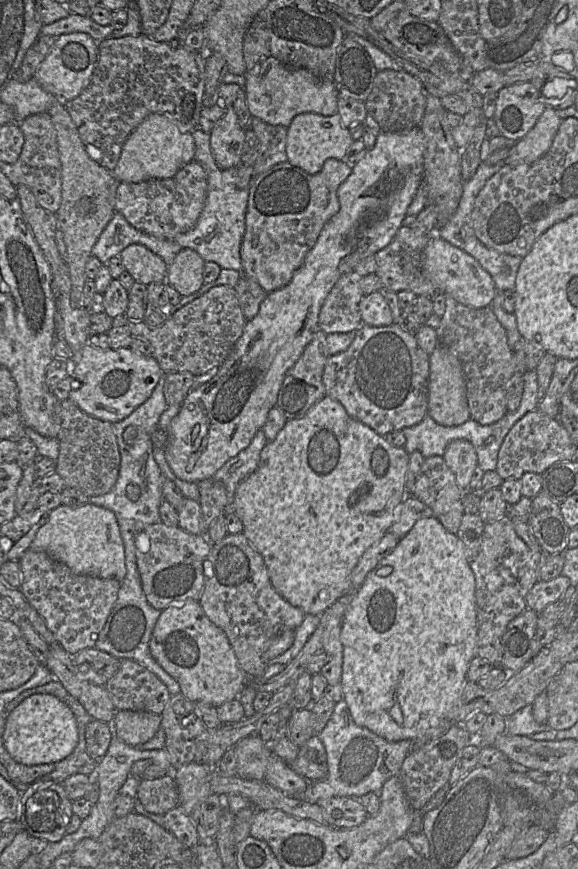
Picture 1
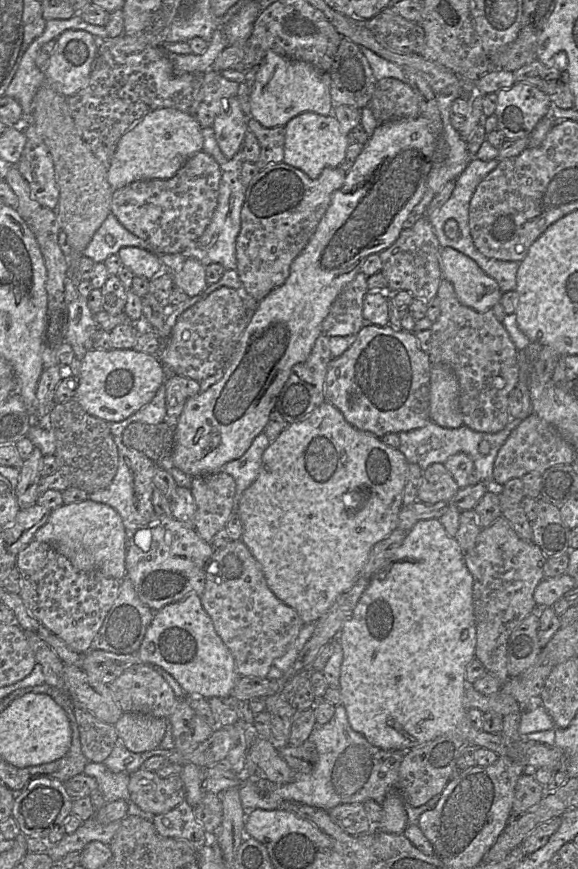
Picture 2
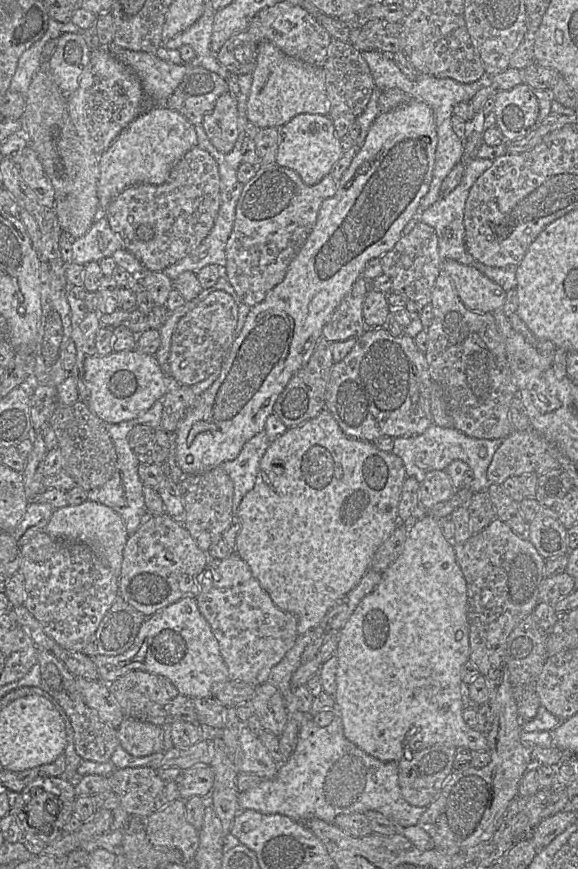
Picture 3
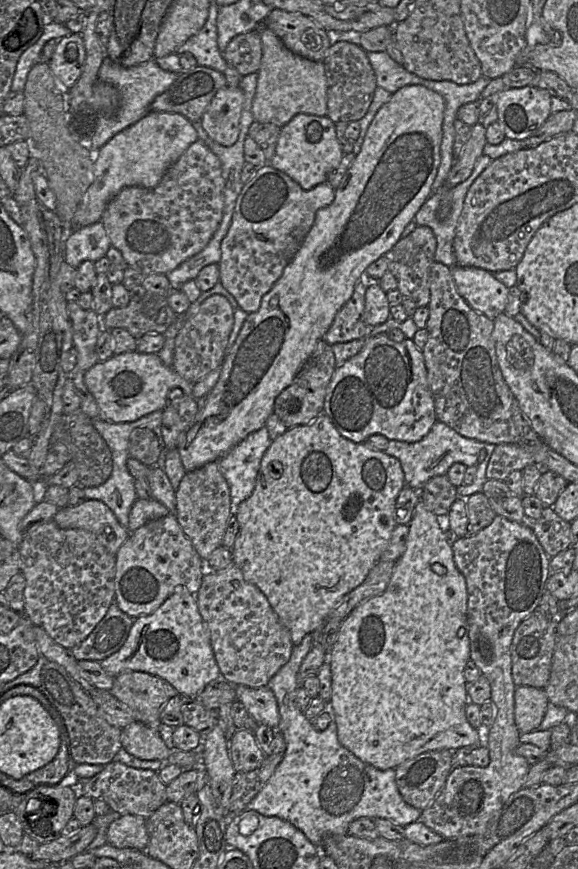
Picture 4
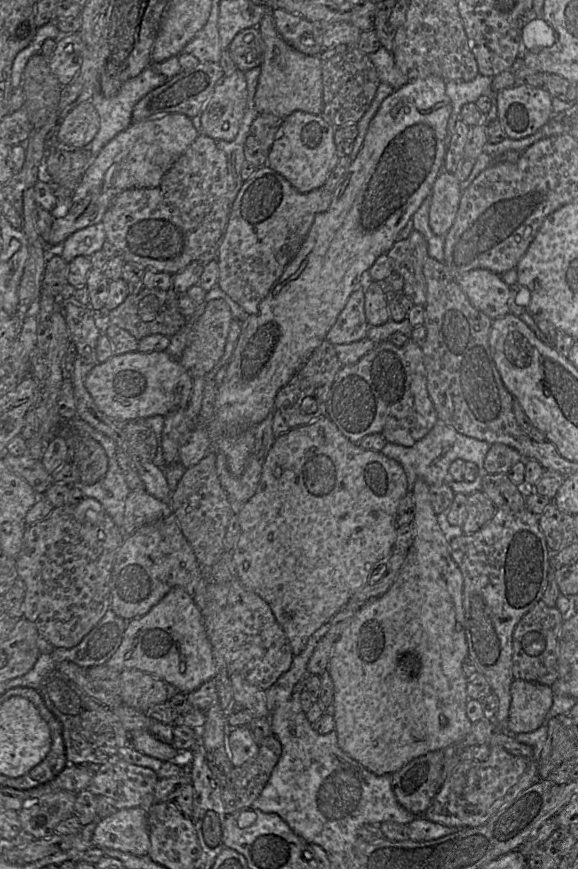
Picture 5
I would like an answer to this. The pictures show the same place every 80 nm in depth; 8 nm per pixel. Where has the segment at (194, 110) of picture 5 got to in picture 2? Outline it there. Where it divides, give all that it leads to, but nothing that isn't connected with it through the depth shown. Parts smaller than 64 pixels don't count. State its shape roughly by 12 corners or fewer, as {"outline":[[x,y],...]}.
{"outline":[[213,70],[198,76],[201,127],[212,127],[239,83]]}

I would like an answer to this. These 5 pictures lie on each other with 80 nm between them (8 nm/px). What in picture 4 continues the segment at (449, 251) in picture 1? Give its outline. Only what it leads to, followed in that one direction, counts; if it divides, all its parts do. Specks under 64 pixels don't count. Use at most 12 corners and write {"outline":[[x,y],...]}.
{"outline":[[450,267],[459,294],[494,320],[509,289],[477,267]]}

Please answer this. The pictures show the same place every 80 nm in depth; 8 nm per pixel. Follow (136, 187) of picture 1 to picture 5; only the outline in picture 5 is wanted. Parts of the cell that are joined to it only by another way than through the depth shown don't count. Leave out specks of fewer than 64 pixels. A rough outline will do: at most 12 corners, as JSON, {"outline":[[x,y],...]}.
{"outline":[[199,134],[102,224],[125,263],[174,275],[223,238],[238,191]]}

